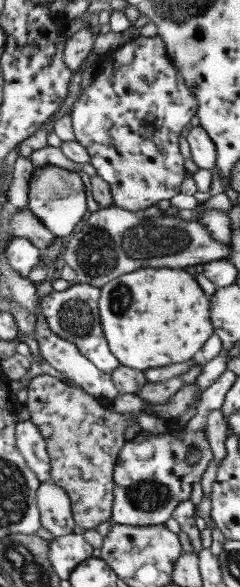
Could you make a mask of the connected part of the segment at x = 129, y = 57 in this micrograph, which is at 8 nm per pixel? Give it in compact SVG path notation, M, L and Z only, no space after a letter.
M158 34L153 37L137 36L137 38L131 39L131 42L117 49L121 49L121 58L117 58L117 60L105 60L101 57L98 61L99 69L97 70L97 75L73 105L72 122L78 142L91 156L90 164L96 169L97 174L111 185L114 205L123 207L127 211L141 213L147 210L147 208L155 206L161 200L171 201L173 197L181 194L181 186L183 186L183 182L187 178L187 170L185 170L186 157L182 155L180 150L181 134L183 134L183 130L191 122L194 122L193 116L198 112L198 101L196 95L188 88L188 84L178 74L175 62L169 57L169 50L167 50L163 38Z

